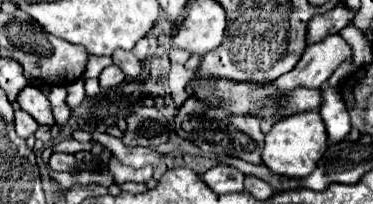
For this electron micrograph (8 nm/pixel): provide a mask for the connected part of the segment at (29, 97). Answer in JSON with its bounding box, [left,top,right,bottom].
[17,84,55,126]

